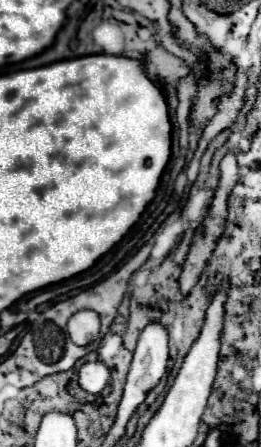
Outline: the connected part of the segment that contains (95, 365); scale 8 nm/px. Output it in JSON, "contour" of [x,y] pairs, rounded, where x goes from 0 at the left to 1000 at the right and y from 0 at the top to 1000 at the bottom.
{"contour":[[[330,810],[307,828],[299,828],[299,859],[322,877],[337,881],[375,881],[391,877],[391,868],[414,859],[421,850],[421,832],[391,810]]]}

